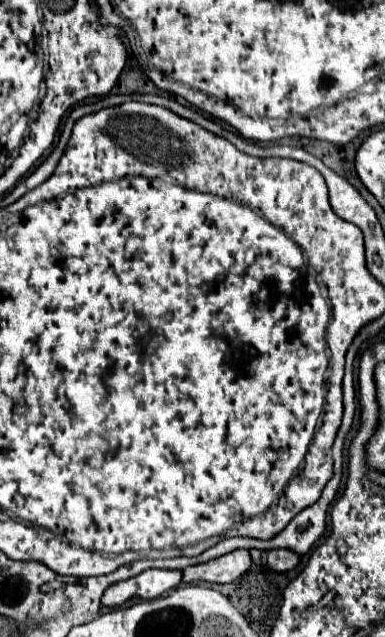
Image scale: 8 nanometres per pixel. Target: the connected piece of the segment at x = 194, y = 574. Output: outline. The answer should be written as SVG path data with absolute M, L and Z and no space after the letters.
M235 550L221 558L189 566L183 570L183 582L211 582L211 584L225 584L233 582L237 576L241 576L251 566L249 550Z

